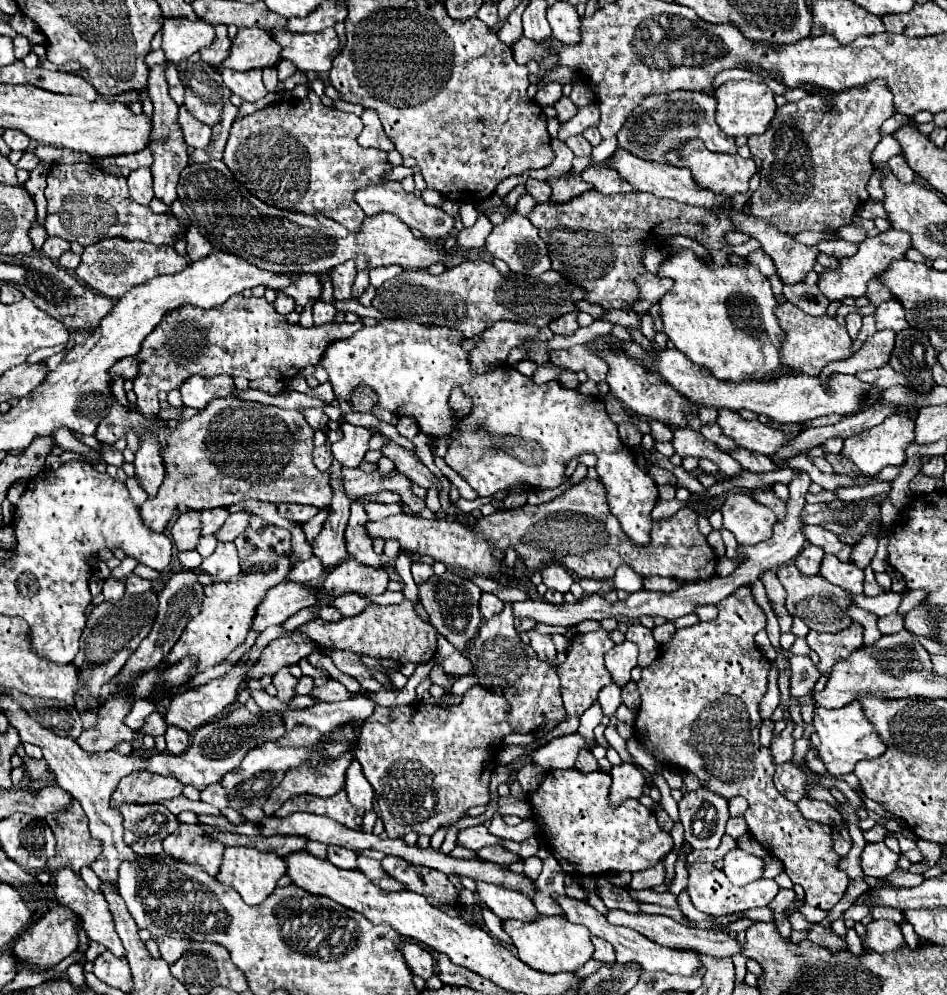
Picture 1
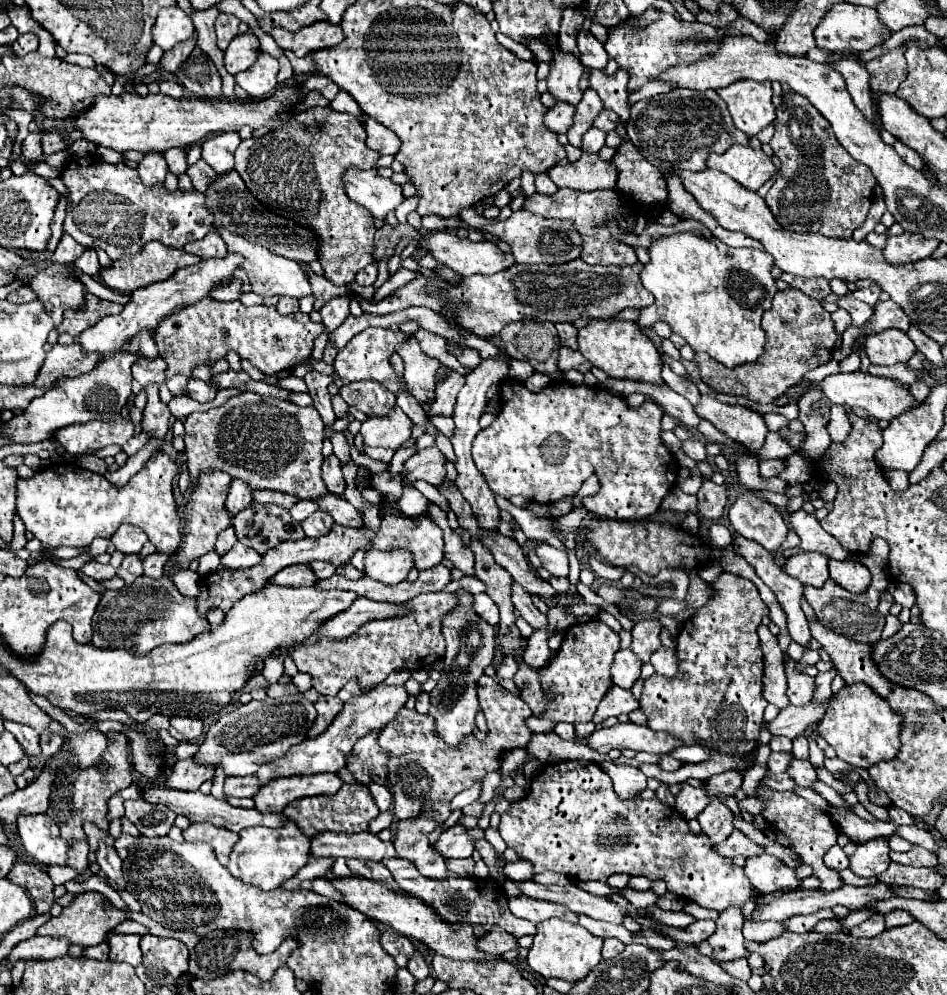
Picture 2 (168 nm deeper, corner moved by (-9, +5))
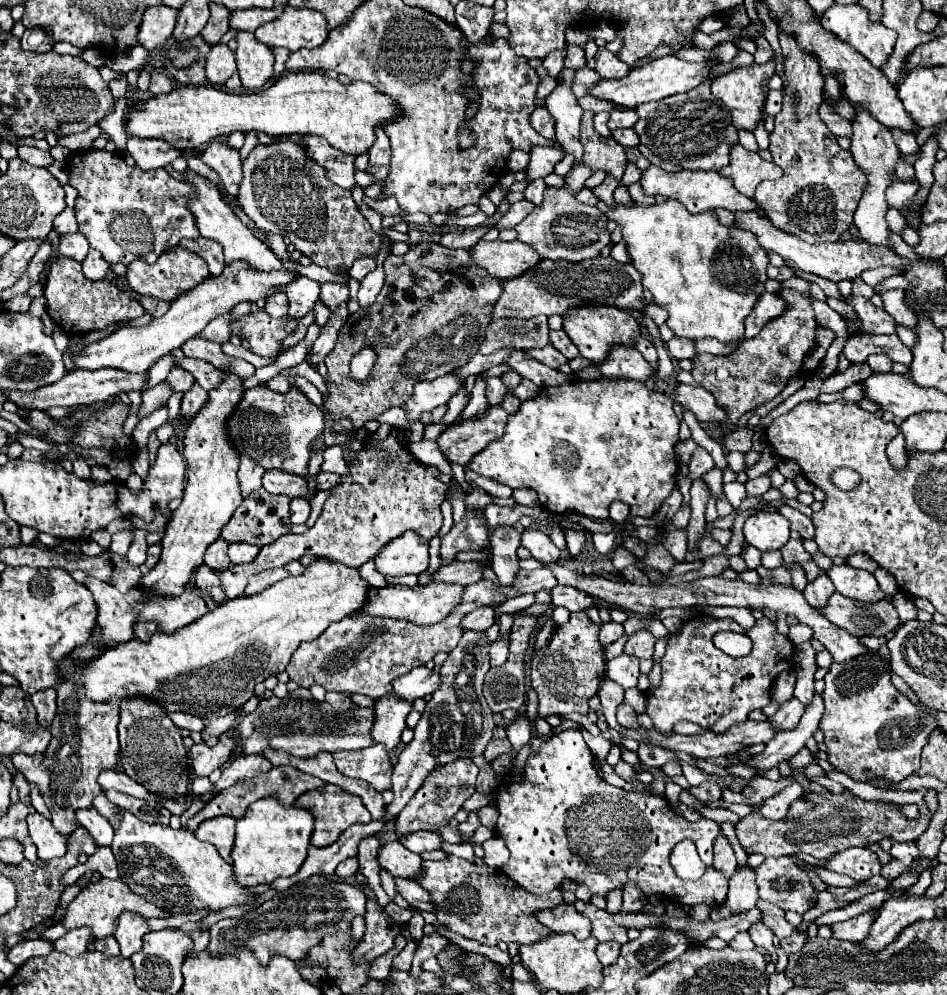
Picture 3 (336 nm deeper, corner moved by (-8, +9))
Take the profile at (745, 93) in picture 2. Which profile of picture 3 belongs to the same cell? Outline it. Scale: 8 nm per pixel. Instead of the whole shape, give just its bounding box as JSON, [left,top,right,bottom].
[712,58,776,130]

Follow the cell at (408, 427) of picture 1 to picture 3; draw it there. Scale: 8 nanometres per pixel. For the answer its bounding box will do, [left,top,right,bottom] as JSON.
[454,350,512,382]

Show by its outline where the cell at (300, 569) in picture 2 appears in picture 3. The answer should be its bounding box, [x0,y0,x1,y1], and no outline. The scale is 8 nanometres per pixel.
[244,568,290,596]

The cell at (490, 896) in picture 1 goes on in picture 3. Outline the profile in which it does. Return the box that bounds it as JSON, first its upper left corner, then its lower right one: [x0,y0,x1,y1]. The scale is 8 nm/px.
[536,904,590,940]

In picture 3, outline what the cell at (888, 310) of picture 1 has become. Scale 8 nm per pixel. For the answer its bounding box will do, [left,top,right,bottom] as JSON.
[848,296,896,334]

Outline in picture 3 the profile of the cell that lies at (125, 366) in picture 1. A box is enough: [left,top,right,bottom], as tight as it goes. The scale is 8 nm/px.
[164,366,196,392]

